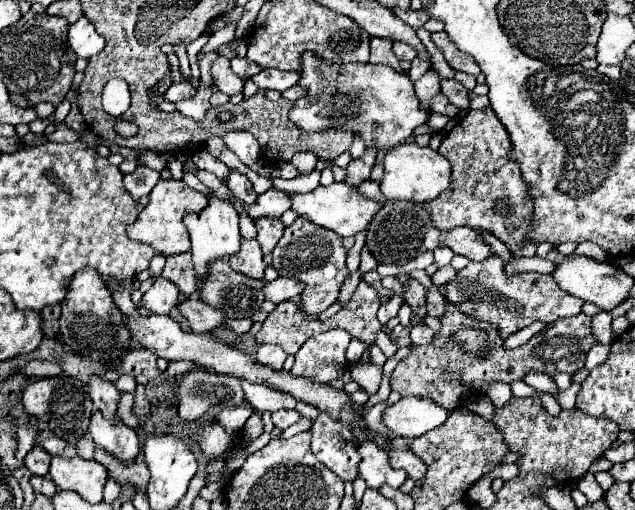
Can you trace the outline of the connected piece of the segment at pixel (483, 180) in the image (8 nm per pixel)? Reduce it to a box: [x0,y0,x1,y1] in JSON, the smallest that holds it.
[424,110,532,250]

